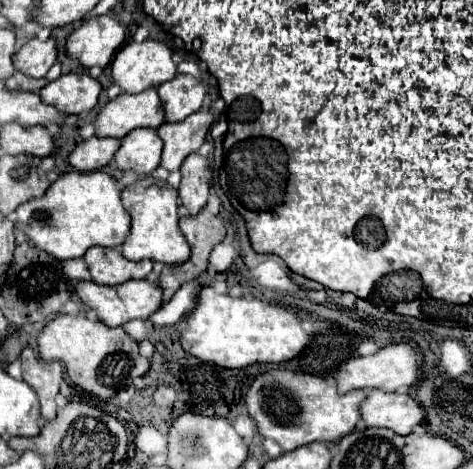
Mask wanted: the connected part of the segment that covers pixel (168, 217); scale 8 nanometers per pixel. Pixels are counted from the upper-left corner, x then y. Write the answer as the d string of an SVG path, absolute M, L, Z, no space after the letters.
M139 179L135 185L129 185L121 193L123 205L131 215L131 233L121 245L121 253L129 261L151 259L159 263L183 263L189 257L189 245L179 229L177 215L177 191L159 179Z

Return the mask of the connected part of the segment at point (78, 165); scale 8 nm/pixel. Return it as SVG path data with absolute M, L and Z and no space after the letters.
M91 137L89 141L81 141L75 147L75 151L69 155L69 163L77 171L95 171L99 167L105 167L113 159L119 145L119 139Z

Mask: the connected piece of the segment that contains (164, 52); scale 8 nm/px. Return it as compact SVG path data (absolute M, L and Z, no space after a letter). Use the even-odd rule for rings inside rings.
M145 39L141 43L131 41L123 45L123 49L119 49L119 53L115 55L111 65L111 75L125 93L139 93L147 87L159 87L161 83L175 77L177 65L173 63L171 57L173 57L173 51L169 49L167 41L157 41L157 39Z

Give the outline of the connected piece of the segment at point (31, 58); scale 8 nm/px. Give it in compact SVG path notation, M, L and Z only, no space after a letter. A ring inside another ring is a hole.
M33 37L13 55L15 69L27 73L29 77L45 77L55 61L57 61L57 43L53 37L45 41Z

